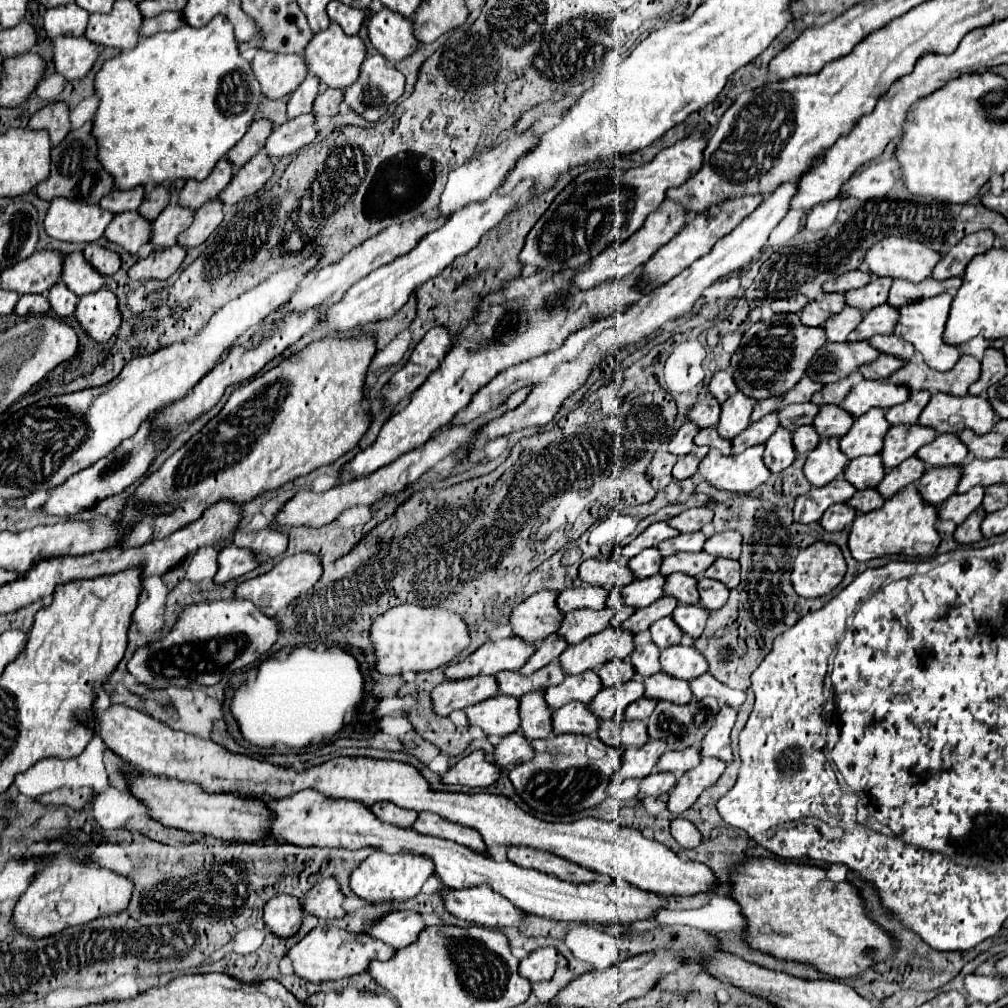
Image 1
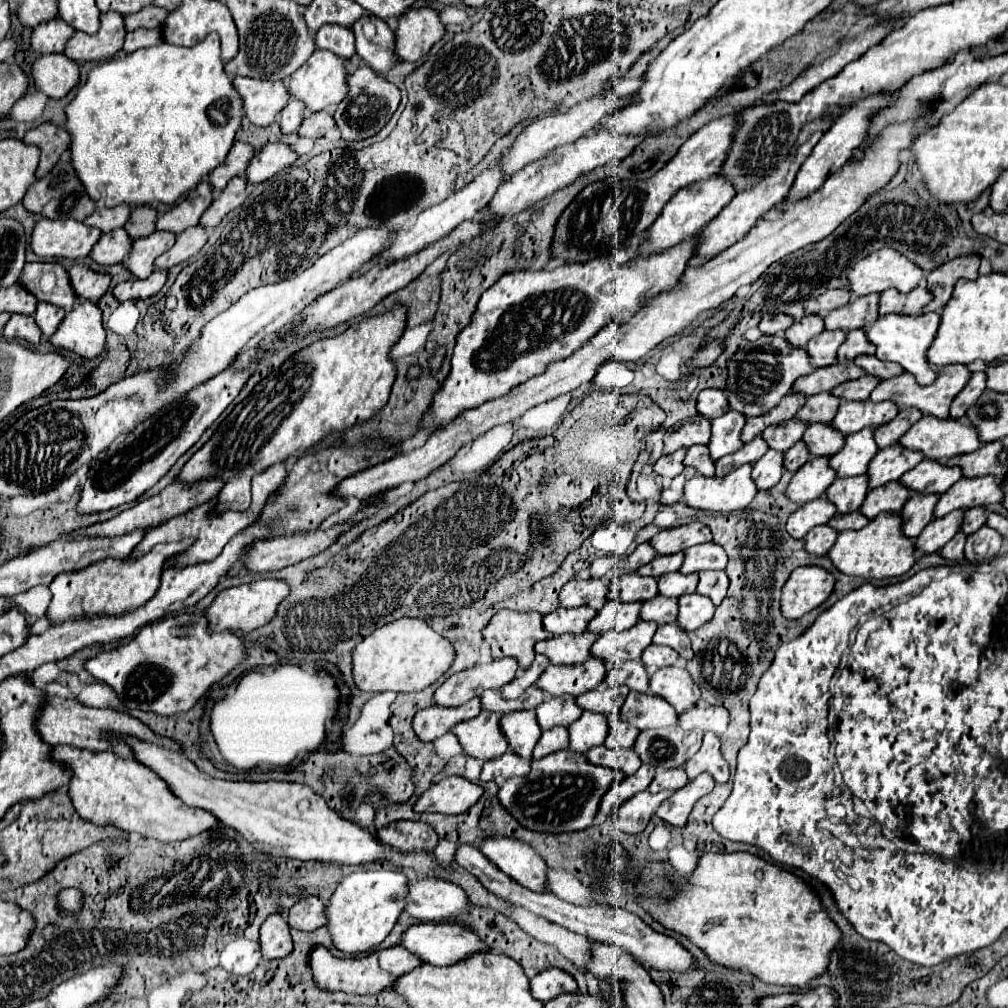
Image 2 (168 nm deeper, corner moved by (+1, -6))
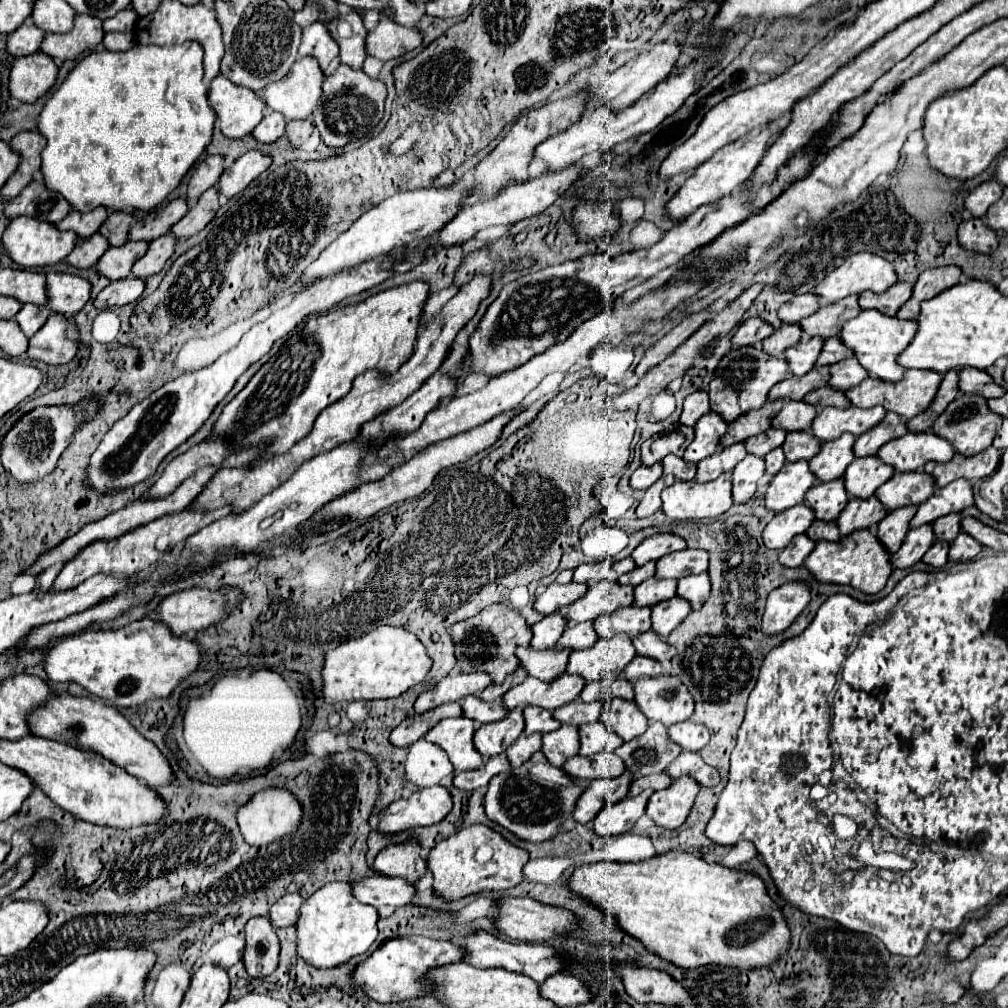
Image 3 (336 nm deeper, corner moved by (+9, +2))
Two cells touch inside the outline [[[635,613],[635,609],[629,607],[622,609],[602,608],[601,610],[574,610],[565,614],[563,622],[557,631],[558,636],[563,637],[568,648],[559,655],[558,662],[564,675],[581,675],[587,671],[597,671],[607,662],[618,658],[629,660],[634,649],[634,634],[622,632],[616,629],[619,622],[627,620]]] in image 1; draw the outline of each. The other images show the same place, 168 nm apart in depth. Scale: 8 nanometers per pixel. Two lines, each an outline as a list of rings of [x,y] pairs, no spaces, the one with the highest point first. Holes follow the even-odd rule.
[[[629,607],[574,610],[564,615],[557,634],[566,640],[568,646],[574,646],[589,639],[590,636],[599,634],[610,625],[618,625],[619,622],[627,620],[634,613],[635,609]]]
[[[610,625],[580,644],[568,646],[559,655],[558,662],[564,675],[581,675],[587,671],[597,671],[607,662],[618,658],[629,660],[634,649],[634,634],[622,632]]]

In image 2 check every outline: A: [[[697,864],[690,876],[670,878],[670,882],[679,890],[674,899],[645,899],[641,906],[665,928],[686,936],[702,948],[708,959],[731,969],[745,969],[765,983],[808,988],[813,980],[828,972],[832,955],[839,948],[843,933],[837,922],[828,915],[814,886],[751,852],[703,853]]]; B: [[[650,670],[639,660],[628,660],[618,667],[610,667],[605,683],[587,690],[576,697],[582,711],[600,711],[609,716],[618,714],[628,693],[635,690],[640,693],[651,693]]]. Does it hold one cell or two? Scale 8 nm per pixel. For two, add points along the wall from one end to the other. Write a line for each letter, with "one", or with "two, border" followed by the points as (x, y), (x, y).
A: one
B: two, border (604, 683), (611, 686), (626, 684), (630, 690)

